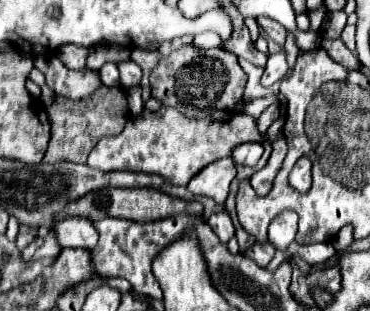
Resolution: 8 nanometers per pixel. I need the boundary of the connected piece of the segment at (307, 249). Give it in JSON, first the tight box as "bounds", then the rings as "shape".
{"bounds":[267,242,336,271],"shape":[[[293,242],[289,248],[284,252],[277,250],[273,261],[267,265],[269,271],[275,271],[283,261],[291,259],[291,257],[297,254],[312,266],[320,265],[332,256],[335,255],[336,251],[332,243],[315,243],[311,245],[300,245]]]}

